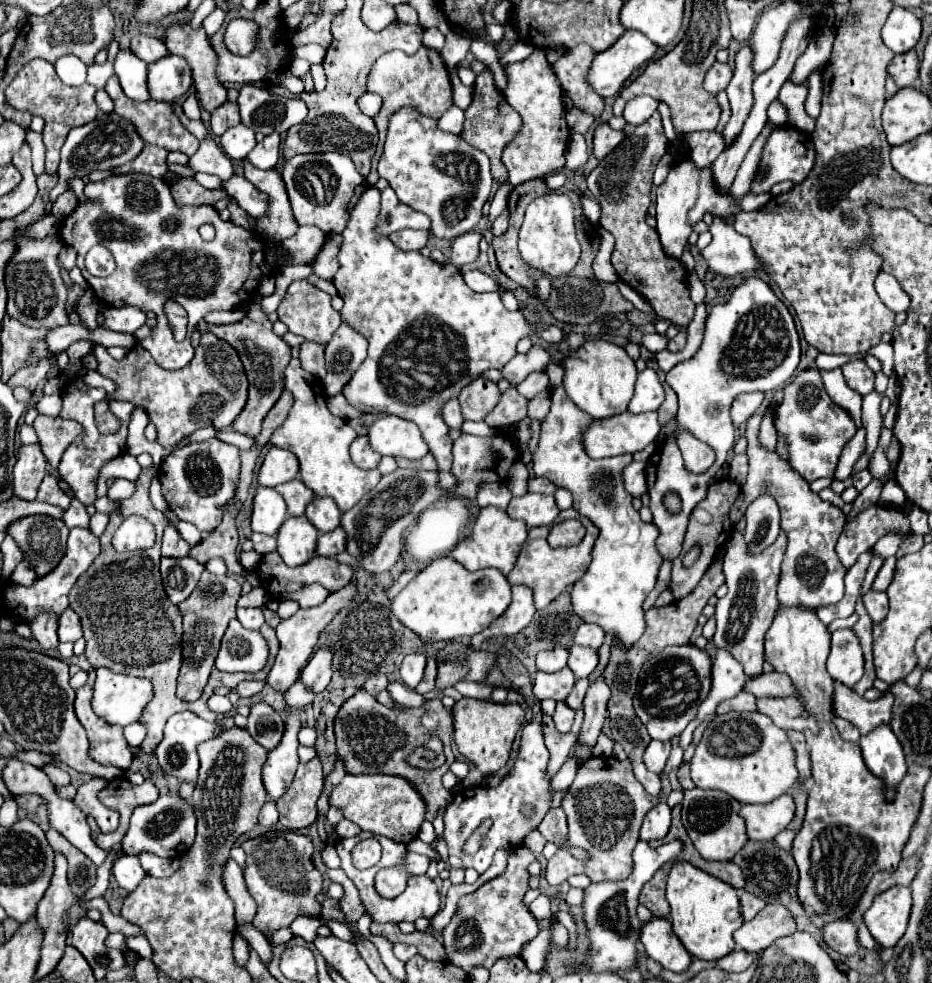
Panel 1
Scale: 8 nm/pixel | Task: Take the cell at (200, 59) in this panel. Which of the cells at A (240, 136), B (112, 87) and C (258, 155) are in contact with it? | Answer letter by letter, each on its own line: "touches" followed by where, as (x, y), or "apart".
A: apart
B: apart
C: apart

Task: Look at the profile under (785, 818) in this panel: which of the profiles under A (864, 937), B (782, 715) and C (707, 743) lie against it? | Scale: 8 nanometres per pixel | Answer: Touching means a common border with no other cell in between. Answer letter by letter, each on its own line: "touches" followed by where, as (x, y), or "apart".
A: apart
B: apart
C: touches (767, 802)

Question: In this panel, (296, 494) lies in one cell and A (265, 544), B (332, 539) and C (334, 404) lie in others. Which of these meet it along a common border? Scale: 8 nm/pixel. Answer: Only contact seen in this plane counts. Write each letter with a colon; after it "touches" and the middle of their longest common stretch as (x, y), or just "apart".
A: apart
B: apart
C: apart

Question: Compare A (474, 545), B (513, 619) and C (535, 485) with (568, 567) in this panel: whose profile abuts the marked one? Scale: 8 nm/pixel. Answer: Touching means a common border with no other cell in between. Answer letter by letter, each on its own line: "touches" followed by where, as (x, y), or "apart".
A: touches (519, 553)
B: touches (532, 592)
C: apart

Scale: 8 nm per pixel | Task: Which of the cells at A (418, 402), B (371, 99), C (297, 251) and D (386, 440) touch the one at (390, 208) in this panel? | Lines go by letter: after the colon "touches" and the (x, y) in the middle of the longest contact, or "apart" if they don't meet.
A: touches (378, 217)
B: apart
C: apart
D: apart

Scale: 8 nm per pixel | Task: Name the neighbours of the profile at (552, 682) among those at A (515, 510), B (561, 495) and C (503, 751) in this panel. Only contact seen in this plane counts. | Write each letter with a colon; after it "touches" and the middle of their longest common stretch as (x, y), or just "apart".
A: apart
B: apart
C: apart

